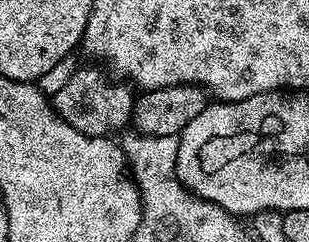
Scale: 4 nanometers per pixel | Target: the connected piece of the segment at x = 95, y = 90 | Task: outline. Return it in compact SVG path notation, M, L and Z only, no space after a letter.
M74 69L71 80L67 80L59 92L51 95L53 110L64 122L71 124L71 128L96 138L116 135L116 130L124 131L130 125L135 97L134 91L124 81L109 82L110 75L102 70Z

